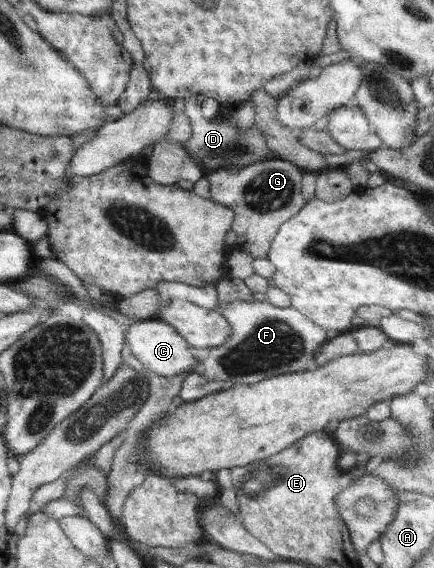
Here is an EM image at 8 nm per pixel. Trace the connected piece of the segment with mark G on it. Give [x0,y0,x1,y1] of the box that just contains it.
[206,158,306,258]

